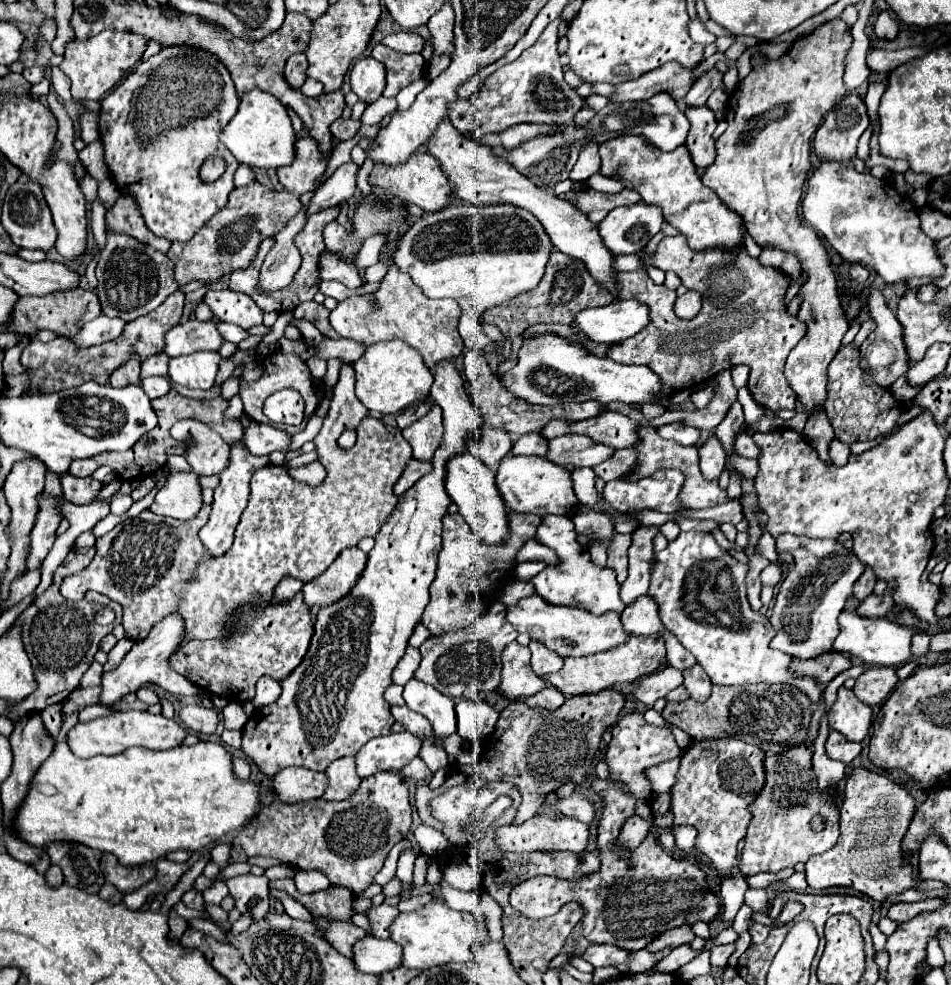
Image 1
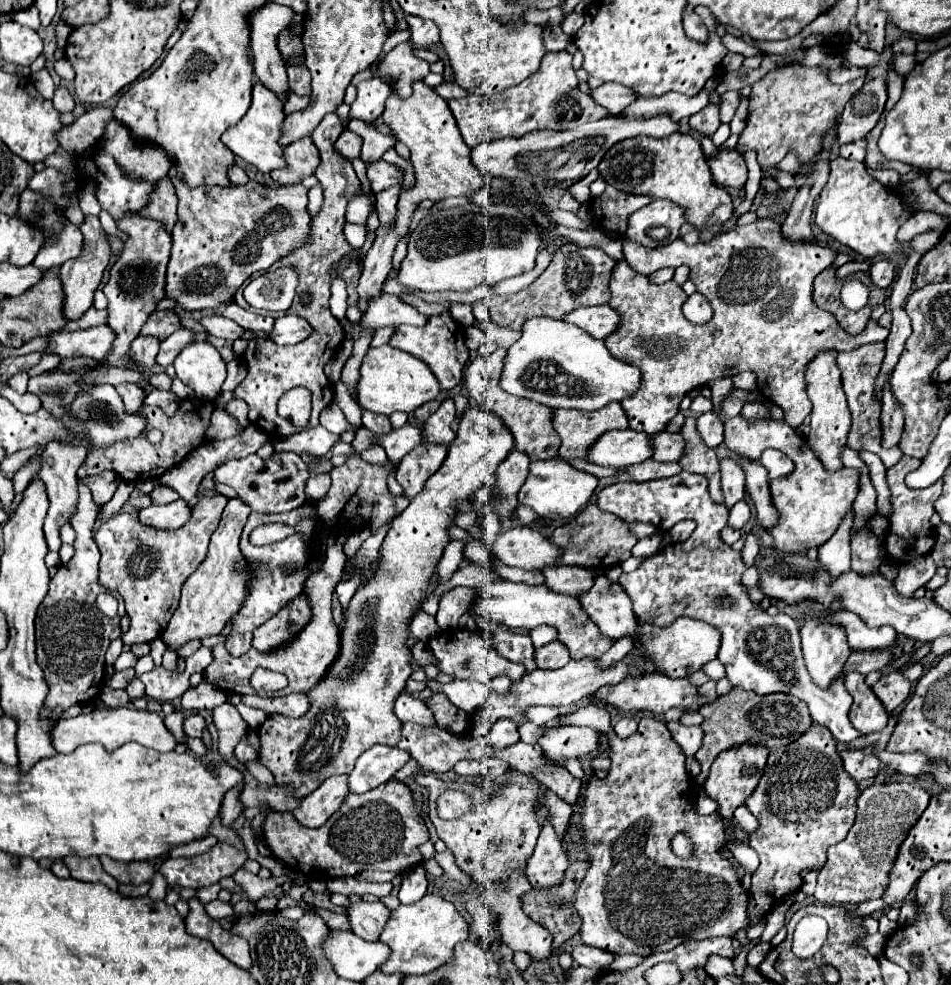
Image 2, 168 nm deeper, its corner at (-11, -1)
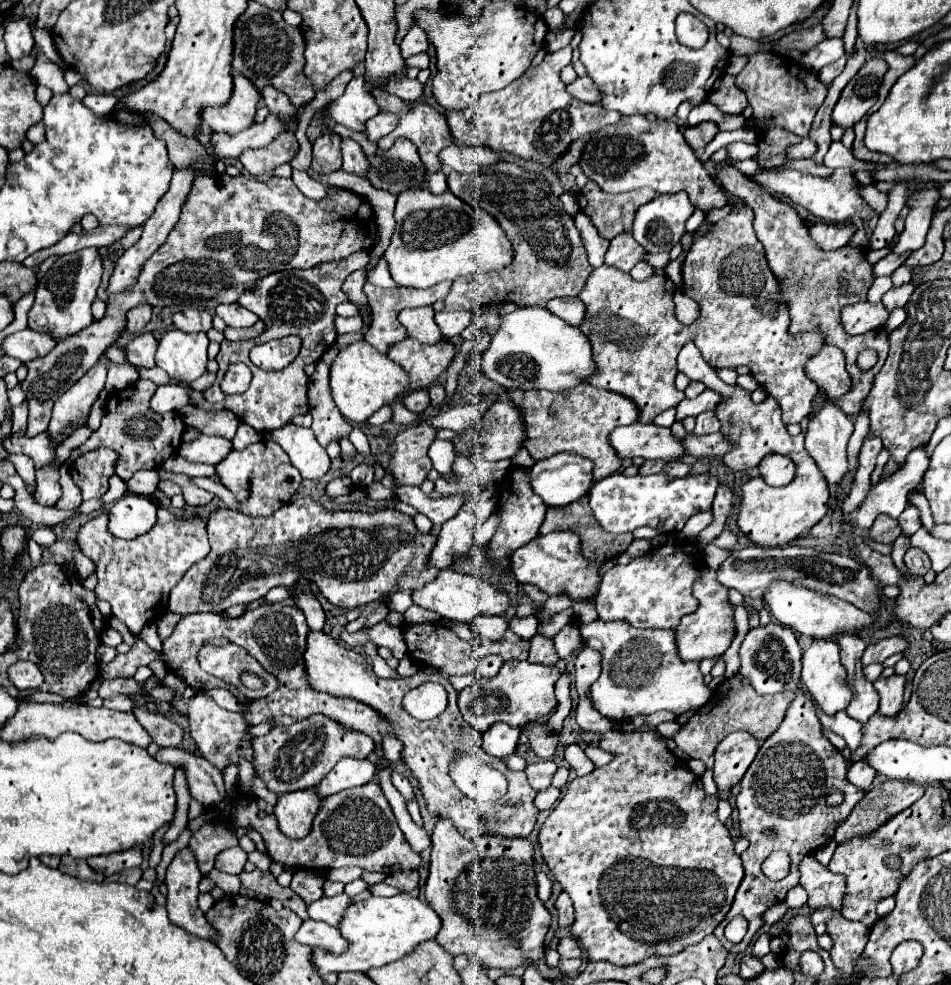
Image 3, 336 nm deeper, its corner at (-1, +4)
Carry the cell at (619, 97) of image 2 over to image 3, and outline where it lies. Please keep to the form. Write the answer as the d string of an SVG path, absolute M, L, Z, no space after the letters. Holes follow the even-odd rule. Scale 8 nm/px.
M589 76L577 78L573 84L567 86L567 90L569 90L571 96L575 96L581 102L599 104L599 88L595 88L595 82Z

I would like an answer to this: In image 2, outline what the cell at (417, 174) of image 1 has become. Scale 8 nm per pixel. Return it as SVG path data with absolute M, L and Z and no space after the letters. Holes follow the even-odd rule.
M379 159L373 163L367 163L367 179L371 183L371 189L375 189L375 193L377 193L377 191L393 187L399 179L399 171L395 165Z

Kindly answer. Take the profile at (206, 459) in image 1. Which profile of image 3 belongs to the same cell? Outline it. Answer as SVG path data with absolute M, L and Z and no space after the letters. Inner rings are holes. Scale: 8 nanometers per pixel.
M263 440L247 446L245 450L231 450L225 460L215 466L221 484L237 498L237 512L247 516L271 516L283 504L291 502L291 496L301 484L299 470L287 460L287 454L279 444Z

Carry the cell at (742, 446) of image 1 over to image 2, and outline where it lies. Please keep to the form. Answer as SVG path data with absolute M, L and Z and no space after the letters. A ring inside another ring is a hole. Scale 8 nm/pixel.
M767 449L763 455L761 455L761 465L767 469L769 473L769 479L779 479L779 477L787 477L793 473L795 465L789 457L785 457L781 451L773 451L773 449Z

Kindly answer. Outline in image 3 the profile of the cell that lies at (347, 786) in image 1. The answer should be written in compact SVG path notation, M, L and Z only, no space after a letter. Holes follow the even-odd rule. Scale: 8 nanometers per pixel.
M307 788L307 792L283 794L273 810L279 820L281 832L289 838L307 836L315 812L319 810L319 804L321 804L321 796L317 796L317 788Z

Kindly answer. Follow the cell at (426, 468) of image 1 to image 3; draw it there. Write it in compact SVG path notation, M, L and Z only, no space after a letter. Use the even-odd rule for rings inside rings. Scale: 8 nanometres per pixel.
M415 424L405 428L395 436L391 446L387 448L389 466L387 472L393 476L397 486L415 484L419 486L429 470L429 446L435 440L435 428L427 424Z

